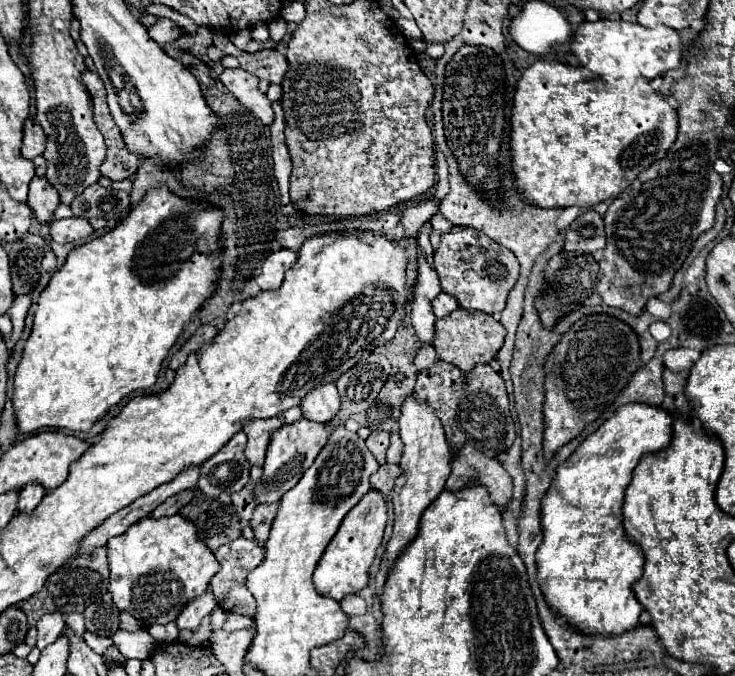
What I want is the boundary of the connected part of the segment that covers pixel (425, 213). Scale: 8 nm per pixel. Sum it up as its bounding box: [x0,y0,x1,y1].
[403,200,439,238]

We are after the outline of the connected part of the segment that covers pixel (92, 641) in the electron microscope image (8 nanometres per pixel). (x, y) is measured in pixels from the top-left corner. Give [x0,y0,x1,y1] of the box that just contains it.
[83,630,113,656]

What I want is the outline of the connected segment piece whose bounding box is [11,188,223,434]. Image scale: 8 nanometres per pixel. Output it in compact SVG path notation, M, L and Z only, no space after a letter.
M167 188L149 190L129 216L101 238L69 252L65 264L51 276L39 296L33 330L25 342L13 376L13 412L21 434L39 428L89 430L93 422L121 398L151 388L169 348L185 322L213 294L221 258L191 258L199 252L217 252L223 214L171 194Z

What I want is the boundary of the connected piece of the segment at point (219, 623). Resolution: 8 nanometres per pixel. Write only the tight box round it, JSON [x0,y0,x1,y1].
[209,606,229,632]

